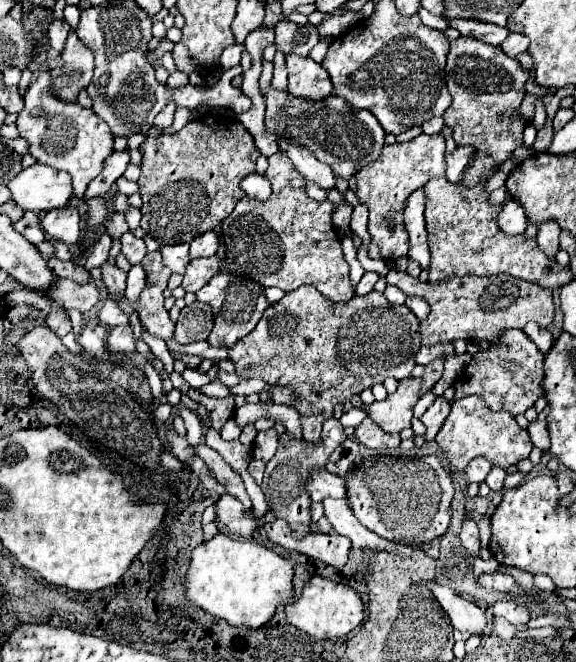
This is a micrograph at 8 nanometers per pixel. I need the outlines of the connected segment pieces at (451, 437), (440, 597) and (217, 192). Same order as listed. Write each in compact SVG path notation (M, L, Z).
M475 395L451 403L451 413L445 419L445 425L441 427L435 441L439 449L445 453L445 457L449 459L449 465L457 471L465 471L467 463L471 463L471 459L475 457L485 457L493 465L507 469L517 461L529 457L529 451L533 447L527 431L515 423L513 415L489 411L485 403Z
M429 583L427 587L433 591L435 599L441 603L441 607L445 609L445 613L451 619L451 625L457 631L471 633L471 635L483 635L485 633L485 629L487 629L485 613L475 603L469 603L469 601L461 599L449 587L441 587L437 583Z
M215 113L203 115L193 123L187 123L179 133L147 137L141 147L141 177L139 177L139 193L143 197L141 207L141 227L153 237L159 245L175 245L175 243L191 243L193 237L203 235L205 231L215 229L227 215L231 215L235 203L245 197L245 191L239 187L241 179L255 171L255 159L259 151L255 149L253 137L241 125L237 117Z

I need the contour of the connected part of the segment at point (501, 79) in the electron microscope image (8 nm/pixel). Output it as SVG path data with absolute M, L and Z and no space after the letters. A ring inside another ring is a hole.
M459 37L451 41L445 79L453 103L443 113L443 119L445 125L453 131L455 143L475 145L477 151L493 155L497 163L509 159L511 151L523 141L525 123L521 119L511 119L511 115L507 113L517 109L523 101L527 71L519 65L519 61L509 59L499 47L487 45L473 37ZM499 115L503 115L505 119L501 119Z

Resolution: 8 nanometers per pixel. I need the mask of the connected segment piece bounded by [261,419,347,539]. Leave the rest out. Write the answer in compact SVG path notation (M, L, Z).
M329 419L323 423L321 433L321 445L313 445L307 441L297 441L289 435L279 437L279 447L275 457L265 467L265 479L261 483L261 489L265 493L265 499L269 503L269 511L275 515L275 519L287 521L291 527L291 535L295 539L303 539L303 535L313 533L311 529L311 497L307 495L307 479L311 479L311 471L323 471L331 453L347 439L341 423L337 419Z

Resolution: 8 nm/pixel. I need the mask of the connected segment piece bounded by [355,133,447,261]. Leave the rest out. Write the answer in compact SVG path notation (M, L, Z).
M419 135L407 143L385 145L379 159L363 167L355 179L361 183L361 201L369 207L369 235L379 247L381 259L397 261L409 257L409 235L403 225L405 199L421 189L433 177L445 177L445 137L443 135Z

